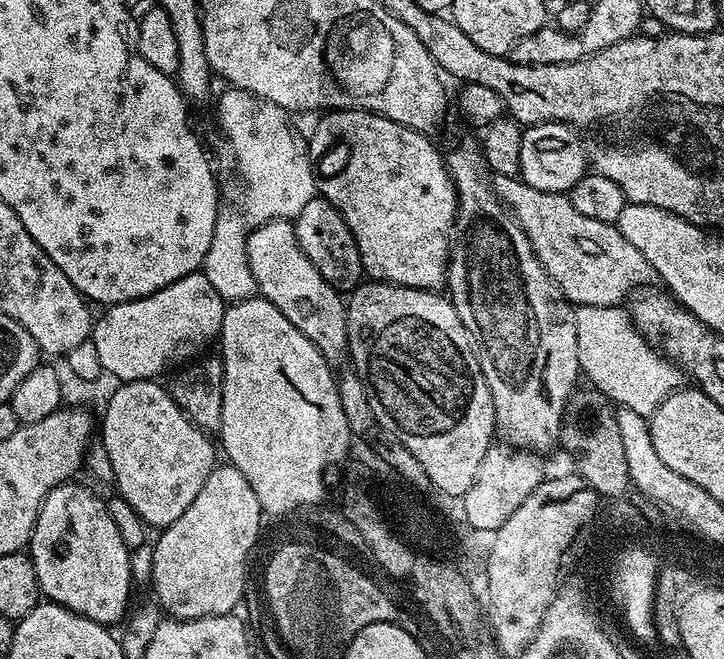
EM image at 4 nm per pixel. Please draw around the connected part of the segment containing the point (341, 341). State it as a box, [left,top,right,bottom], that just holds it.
[247,220,348,365]

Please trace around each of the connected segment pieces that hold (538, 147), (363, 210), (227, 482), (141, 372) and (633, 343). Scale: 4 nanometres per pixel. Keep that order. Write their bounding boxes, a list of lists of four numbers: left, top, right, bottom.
[[519,124,589,194],[308,108,456,289],[152,466,262,620],[90,271,226,382],[575,307,681,417]]

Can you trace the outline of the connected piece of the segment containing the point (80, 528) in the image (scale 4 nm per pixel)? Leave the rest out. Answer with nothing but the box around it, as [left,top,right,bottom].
[30,483,132,626]

